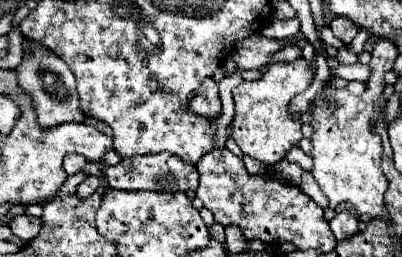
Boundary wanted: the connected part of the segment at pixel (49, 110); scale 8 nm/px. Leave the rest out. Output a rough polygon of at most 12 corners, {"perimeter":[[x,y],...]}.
{"perimeter":[[35,42],[17,66],[43,130],[83,122],[75,76]]}

